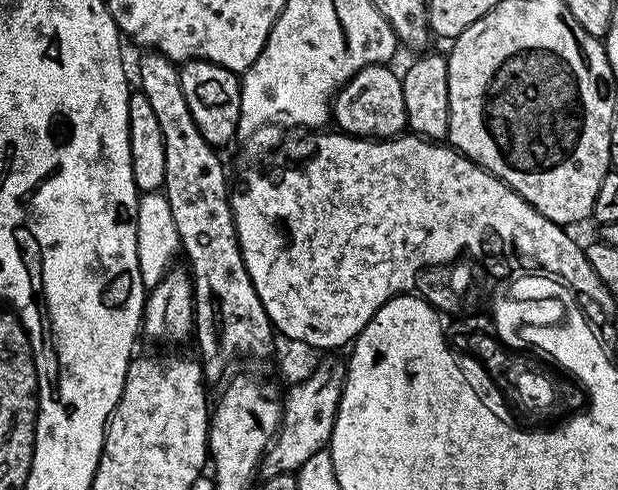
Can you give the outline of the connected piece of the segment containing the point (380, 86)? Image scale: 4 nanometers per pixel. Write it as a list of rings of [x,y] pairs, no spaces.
[[[374,63],[370,67],[360,69],[360,73],[356,73],[347,81],[341,89],[337,91],[332,100],[332,123],[335,128],[343,135],[355,135],[357,139],[393,139],[407,130],[406,110],[404,109],[404,89],[402,88],[402,80],[399,72],[393,71],[393,66]]]

